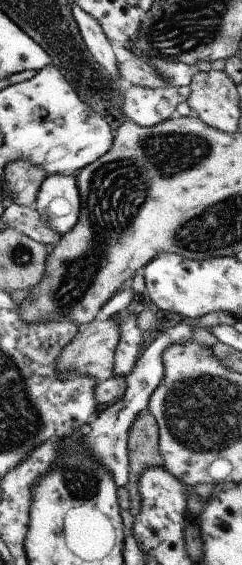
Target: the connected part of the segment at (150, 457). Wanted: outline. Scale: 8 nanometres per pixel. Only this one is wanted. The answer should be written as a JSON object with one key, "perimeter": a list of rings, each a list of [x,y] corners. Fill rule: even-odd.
{"perimeter":[[[147,410],[140,413],[129,429],[128,457],[130,462],[129,492],[137,492],[139,474],[151,466],[161,467],[162,456],[159,450],[158,424]]]}

